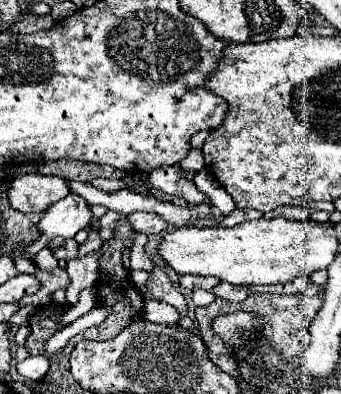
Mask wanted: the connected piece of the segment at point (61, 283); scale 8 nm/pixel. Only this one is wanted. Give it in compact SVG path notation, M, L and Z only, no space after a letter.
M54 269L54 271L36 271L36 277L38 277L38 281L40 281L40 291L36 291L34 295L30 295L30 297L24 297L22 301L20 301L20 308L24 307L24 305L36 305L36 303L40 303L40 305L44 305L46 303L46 299L50 299L50 295L56 291L56 289L66 289L68 287L68 283L70 283L70 279L68 279L68 273L66 273L66 269Z

